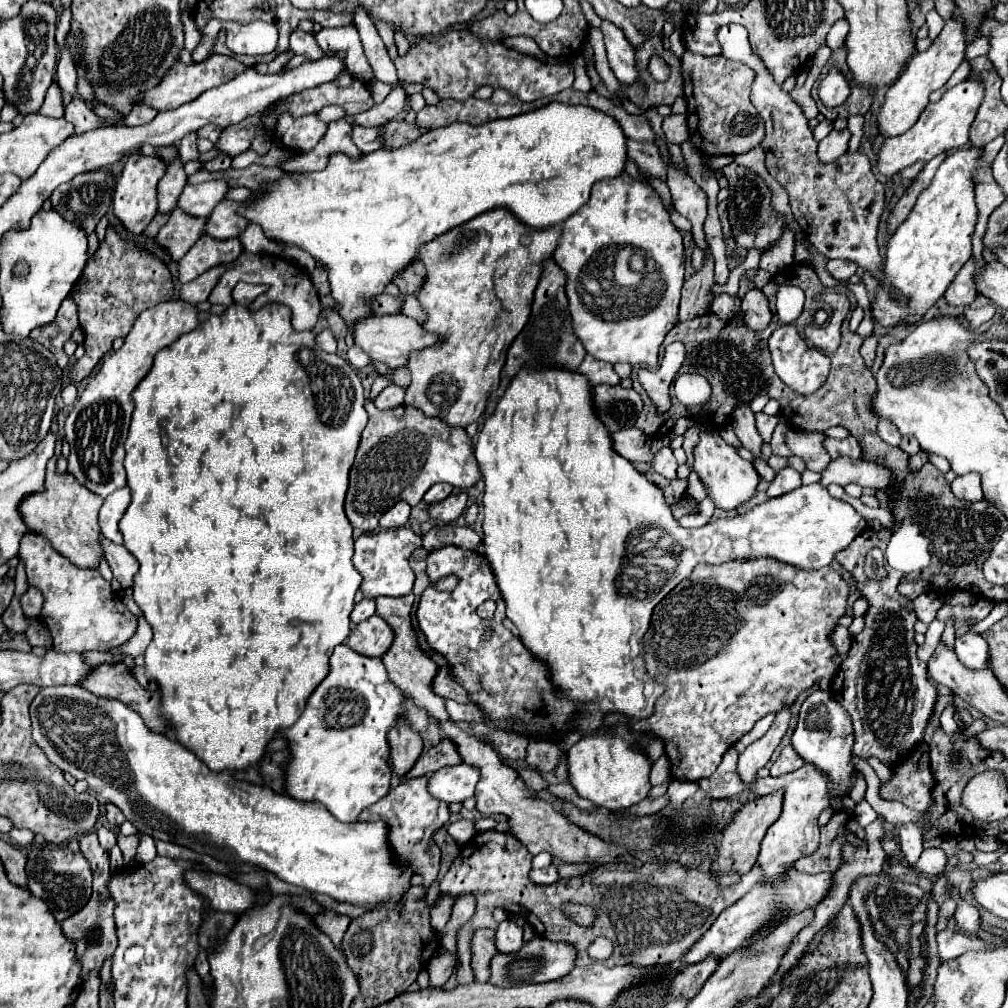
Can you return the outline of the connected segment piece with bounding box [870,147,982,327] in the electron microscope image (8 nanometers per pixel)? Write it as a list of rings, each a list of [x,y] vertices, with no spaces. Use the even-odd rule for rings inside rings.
[[[974,147],[952,151],[938,167],[932,183],[916,199],[906,221],[890,237],[884,261],[884,281],[880,281],[876,297],[870,305],[872,319],[882,327],[918,323],[944,295],[962,265],[972,257],[970,237],[978,215],[972,171],[976,169],[980,155],[982,149]],[[890,285],[900,293],[890,293]],[[904,297],[908,299],[908,309],[904,309]]]

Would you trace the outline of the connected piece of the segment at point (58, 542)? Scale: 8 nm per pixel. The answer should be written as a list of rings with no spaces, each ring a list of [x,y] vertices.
[[[53,456],[47,463],[44,491],[26,497],[20,505],[20,513],[32,531],[46,535],[52,547],[64,557],[68,557],[74,565],[84,569],[88,567],[96,569],[100,559],[104,557],[100,547],[102,533],[98,525],[98,511],[102,507],[102,497],[96,497],[94,493],[84,489],[84,485],[80,485],[70,473],[58,475],[57,460],[58,458]]]

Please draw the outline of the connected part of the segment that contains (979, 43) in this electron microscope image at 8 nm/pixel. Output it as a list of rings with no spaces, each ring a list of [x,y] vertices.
[[[978,37],[978,39],[974,39],[972,43],[966,43],[964,57],[966,57],[966,59],[976,59],[976,57],[984,55],[986,51],[988,51],[988,39],[986,39],[986,37]]]

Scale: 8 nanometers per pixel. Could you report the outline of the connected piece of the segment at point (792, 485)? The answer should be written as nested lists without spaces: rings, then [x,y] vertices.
[[[786,467],[786,469],[778,471],[776,479],[770,483],[766,493],[772,499],[772,497],[780,497],[784,493],[790,493],[792,489],[798,489],[800,485],[802,485],[800,483],[800,473],[796,469],[792,469],[792,467]]]

